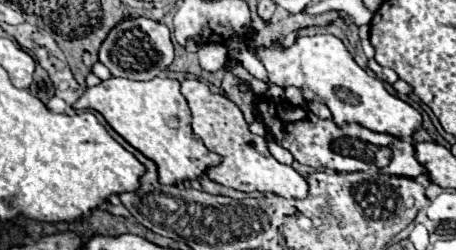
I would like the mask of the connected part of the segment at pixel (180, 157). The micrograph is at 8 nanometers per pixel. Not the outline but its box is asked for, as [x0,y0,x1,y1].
[76,76,222,184]

